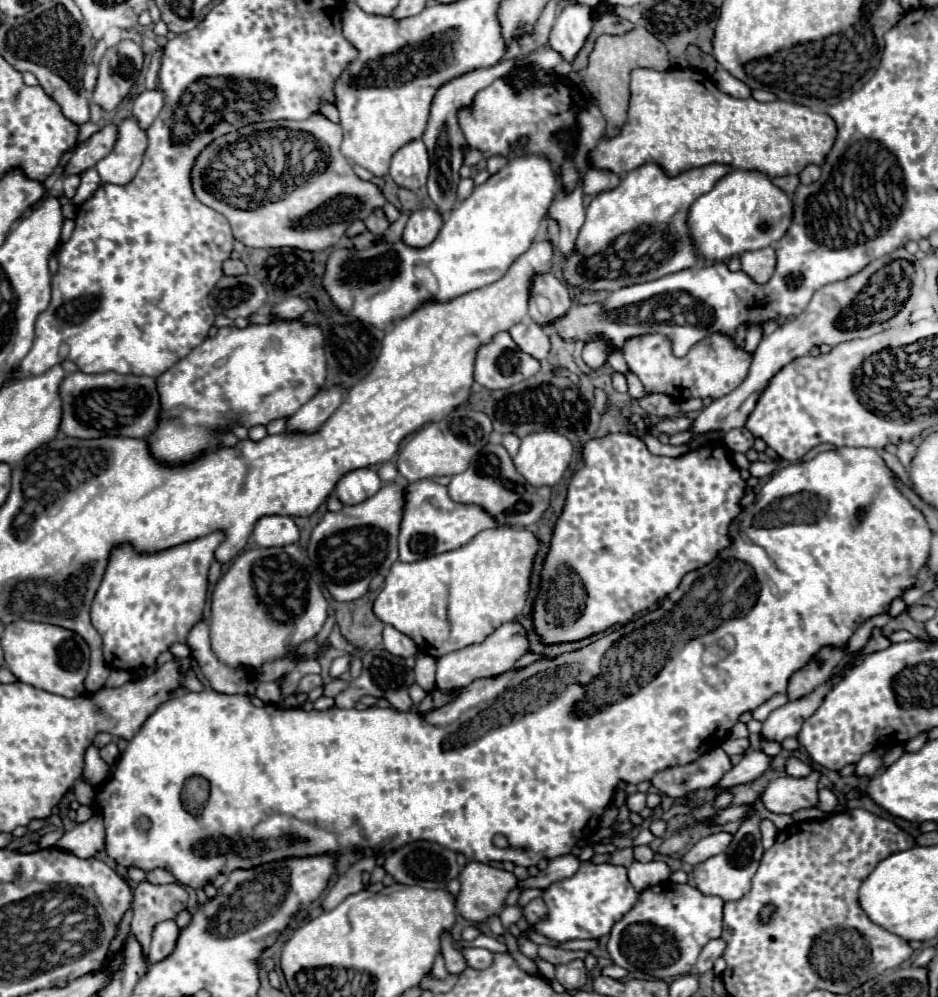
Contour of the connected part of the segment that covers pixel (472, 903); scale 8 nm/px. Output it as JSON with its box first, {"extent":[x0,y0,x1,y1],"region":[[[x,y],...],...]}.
{"extent":[455,861,517,925],"region":[[[469,861],[463,867],[463,871],[459,873],[459,883],[461,883],[461,889],[459,889],[459,895],[455,899],[457,911],[465,919],[469,919],[469,921],[473,921],[477,925],[483,925],[487,921],[487,917],[501,913],[503,901],[505,901],[507,893],[517,885],[517,879],[509,871],[503,871],[503,869],[497,869],[497,867],[479,863],[479,861]]]}

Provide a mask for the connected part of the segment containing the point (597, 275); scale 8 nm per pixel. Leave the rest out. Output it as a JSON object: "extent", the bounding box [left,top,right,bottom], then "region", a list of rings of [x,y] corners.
{"extent":[563,163,727,291],"region":[[[647,163],[625,173],[617,189],[599,193],[587,207],[573,255],[567,255],[563,261],[565,285],[573,291],[615,291],[695,265],[699,257],[689,235],[687,211],[727,171],[727,165],[713,163],[667,177],[659,165]]]}

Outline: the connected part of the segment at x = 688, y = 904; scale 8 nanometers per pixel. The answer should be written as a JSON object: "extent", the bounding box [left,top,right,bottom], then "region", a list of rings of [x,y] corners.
{"extent":[609,881,723,979],"region":[[[671,881],[645,889],[633,909],[613,925],[609,935],[609,955],[615,965],[635,973],[641,971],[655,979],[679,977],[693,971],[701,949],[721,935],[723,901],[703,895],[697,887]]]}

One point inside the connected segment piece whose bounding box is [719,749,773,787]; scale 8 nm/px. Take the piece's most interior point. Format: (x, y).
(754, 763)

